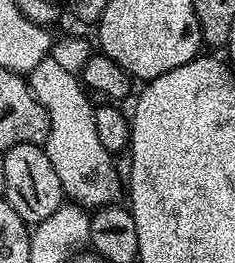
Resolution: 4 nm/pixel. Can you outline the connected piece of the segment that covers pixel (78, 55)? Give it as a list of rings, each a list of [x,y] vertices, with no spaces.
[[[62,37],[59,41],[57,38],[48,56],[30,71],[28,80],[34,97],[49,115],[49,135],[44,148],[65,194],[75,204],[95,209],[115,202],[118,175],[112,163],[113,156],[97,138],[94,105],[76,76],[81,74],[84,63],[88,63],[91,52],[92,45],[82,37]]]

